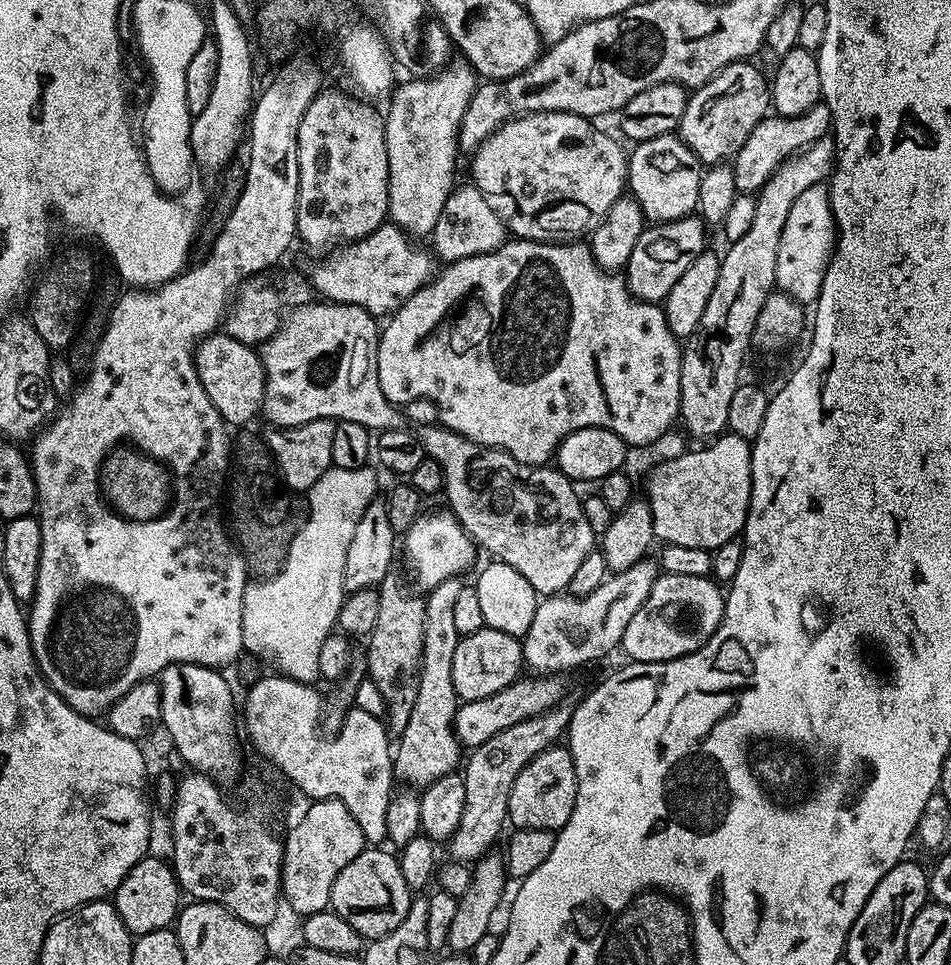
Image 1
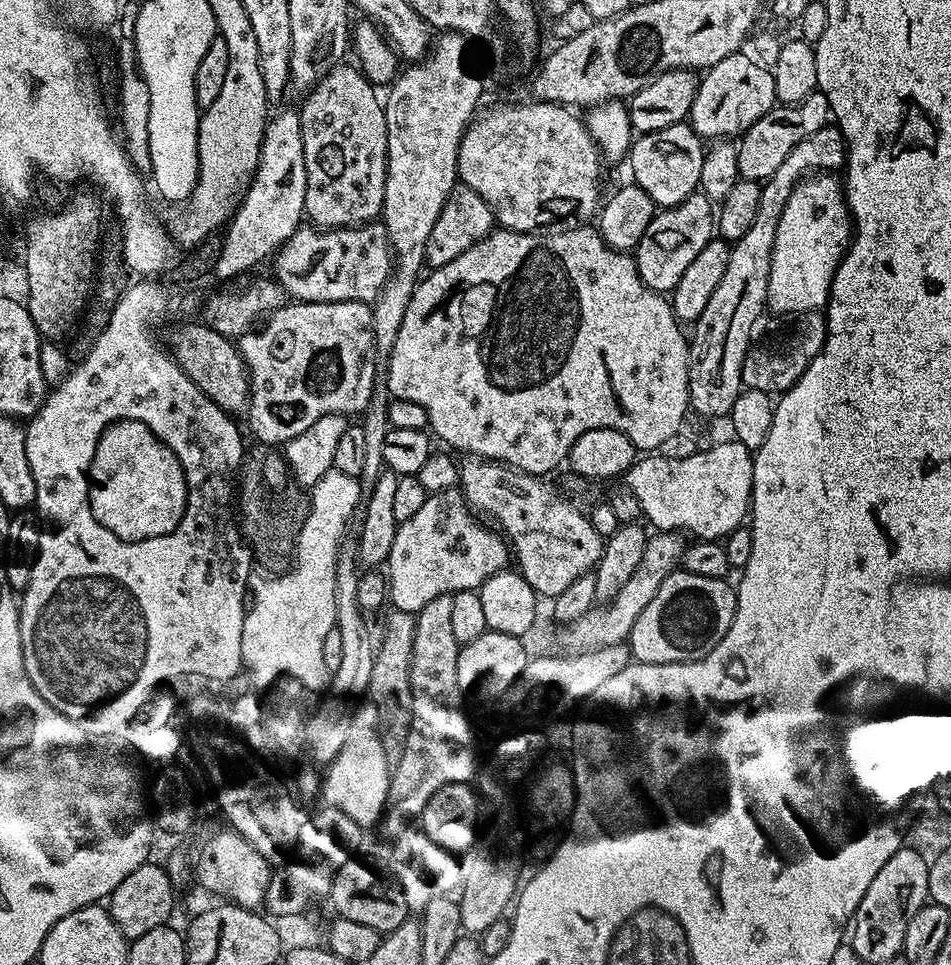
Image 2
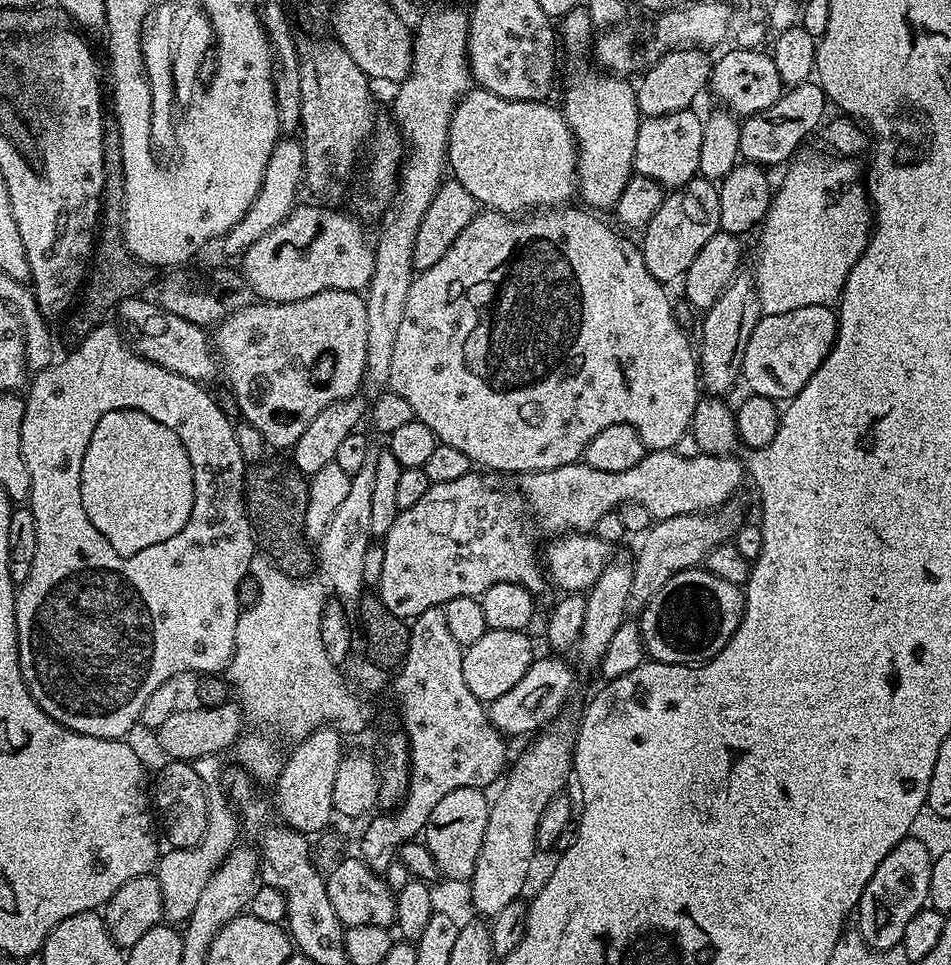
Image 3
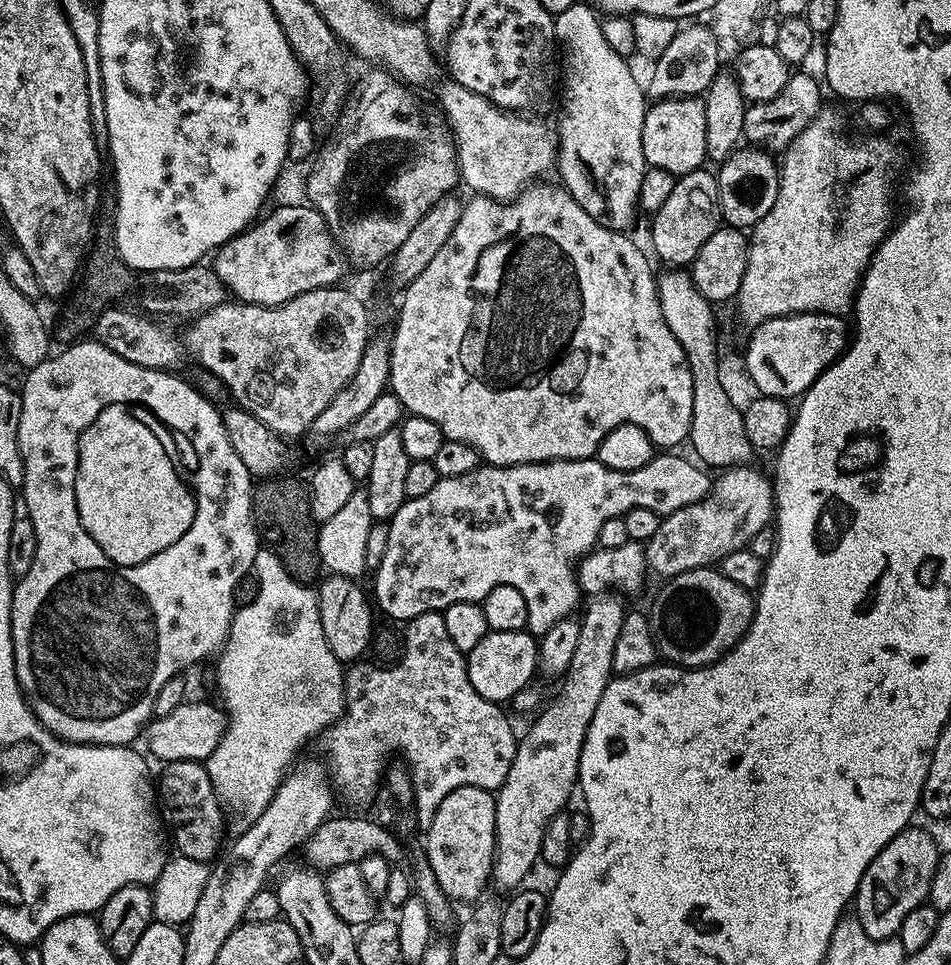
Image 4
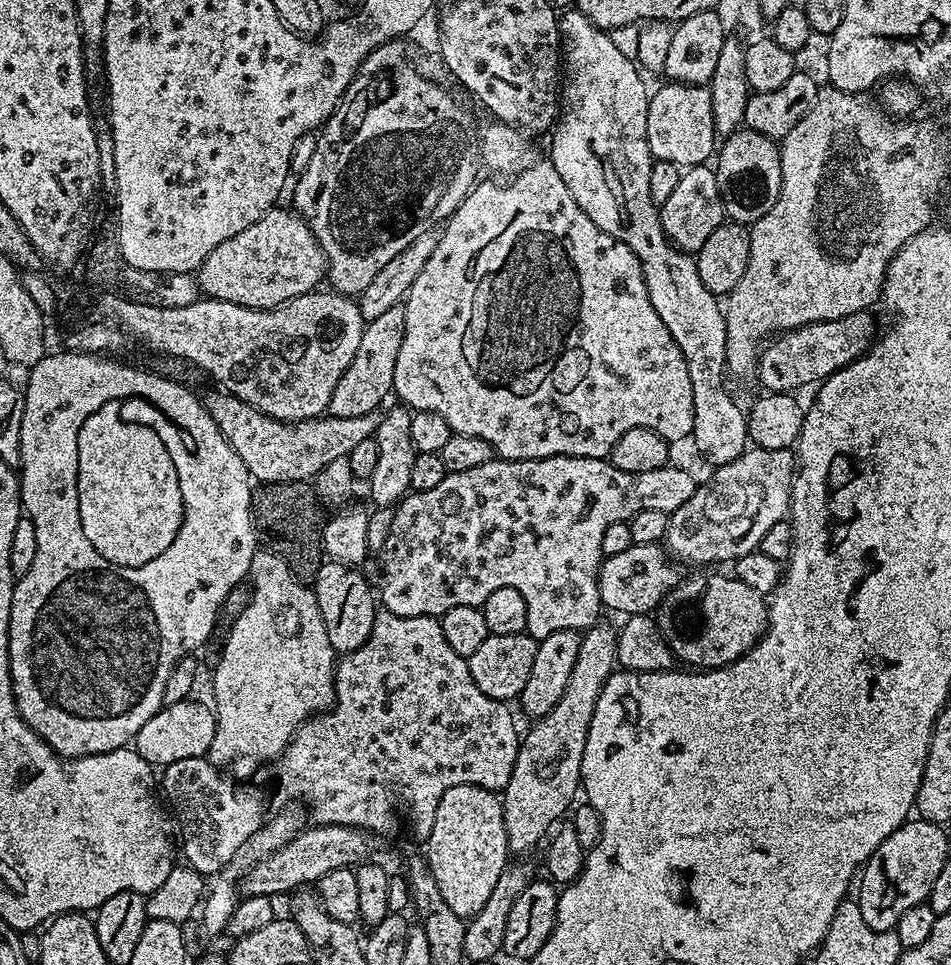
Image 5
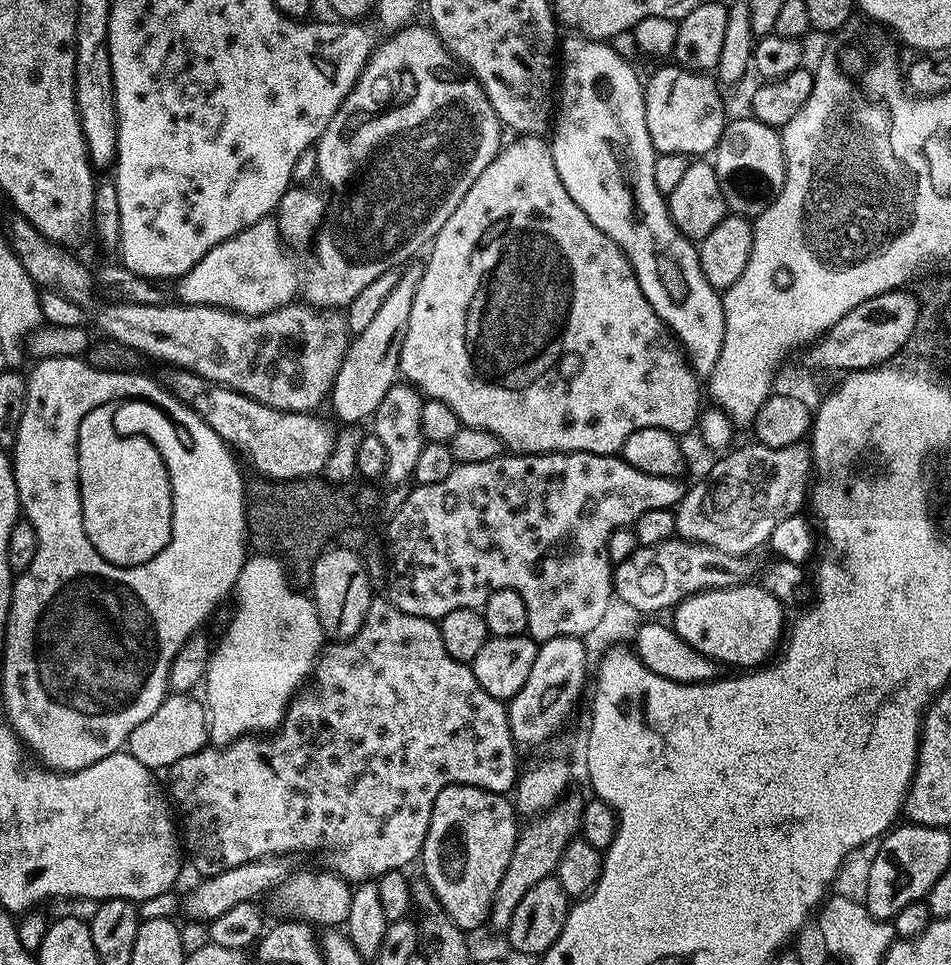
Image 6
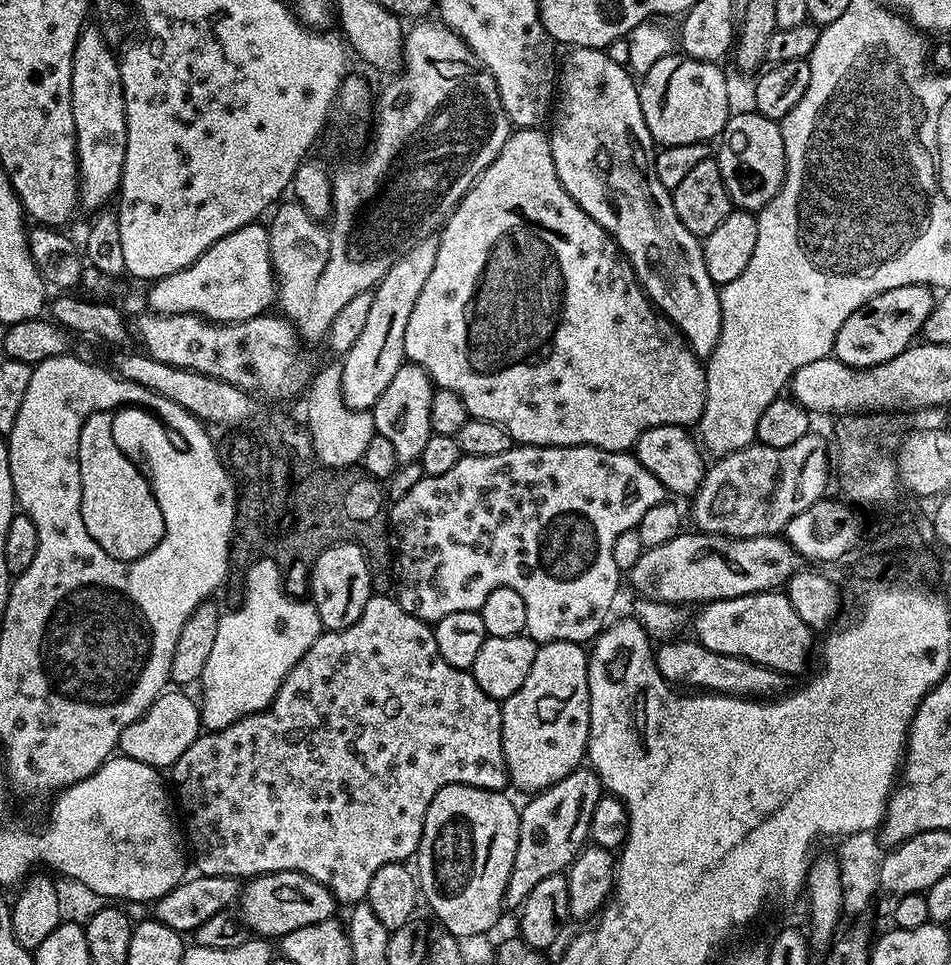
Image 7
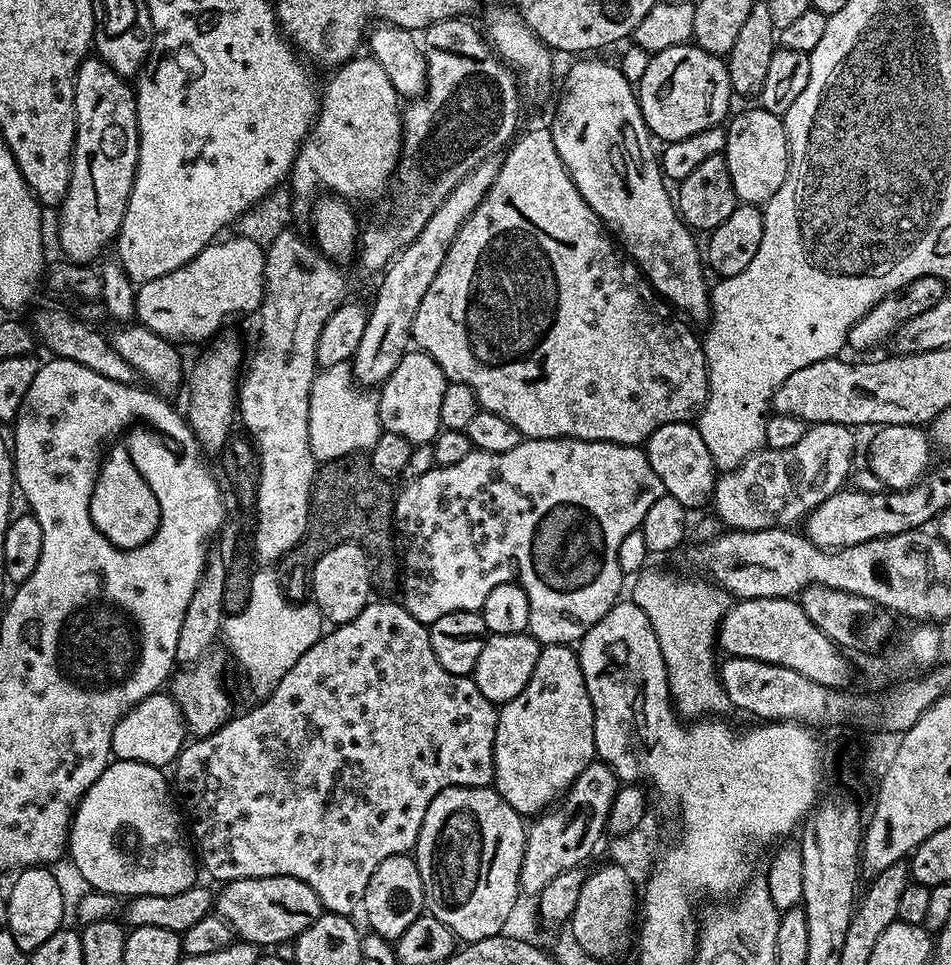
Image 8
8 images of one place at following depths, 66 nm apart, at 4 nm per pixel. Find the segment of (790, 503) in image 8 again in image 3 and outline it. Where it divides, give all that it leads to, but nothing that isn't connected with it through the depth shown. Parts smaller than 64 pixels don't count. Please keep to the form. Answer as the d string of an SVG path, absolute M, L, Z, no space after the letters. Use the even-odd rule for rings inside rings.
M720 510L715 514L695 512L682 514L674 518L656 520L647 532L639 537L640 549L636 552L636 560L632 564L632 598L631 603L637 606L647 604L662 586L674 574L687 568L703 565L706 554L717 548L719 544L731 541L742 520L729 510Z

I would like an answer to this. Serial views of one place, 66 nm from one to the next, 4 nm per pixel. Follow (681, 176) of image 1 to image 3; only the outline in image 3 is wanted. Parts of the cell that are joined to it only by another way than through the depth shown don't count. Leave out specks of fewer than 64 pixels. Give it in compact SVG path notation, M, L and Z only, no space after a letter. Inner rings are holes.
M692 110L650 116L641 119L638 138L634 142L633 169L639 175L658 182L665 190L680 188L700 171L698 150L702 150L703 119Z

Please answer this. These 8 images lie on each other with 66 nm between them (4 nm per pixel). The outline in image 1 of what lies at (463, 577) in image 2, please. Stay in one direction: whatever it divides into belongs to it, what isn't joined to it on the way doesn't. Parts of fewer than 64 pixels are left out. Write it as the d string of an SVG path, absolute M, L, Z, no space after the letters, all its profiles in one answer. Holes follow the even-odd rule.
M451 510L444 512L425 511L402 536L402 560L412 571L412 580L420 590L431 590L447 580L463 577L463 572L476 560L476 543L466 534Z

